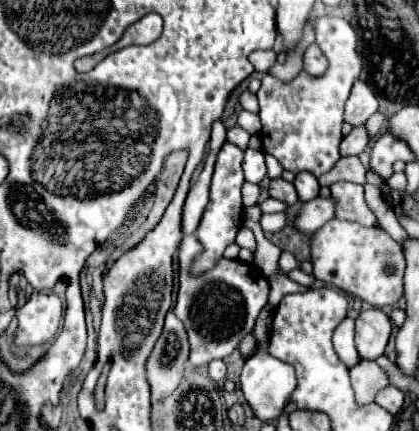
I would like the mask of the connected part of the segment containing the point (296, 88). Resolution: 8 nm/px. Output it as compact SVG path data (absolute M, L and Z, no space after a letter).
M318 17L314 27L316 43L328 59L326 75L312 77L306 75L306 71L300 71L292 81L284 83L266 73L258 91L258 101L262 119L262 149L274 155L282 167L292 173L310 171L320 177L340 159L344 103L362 71L362 59L358 53L358 37L346 19Z

